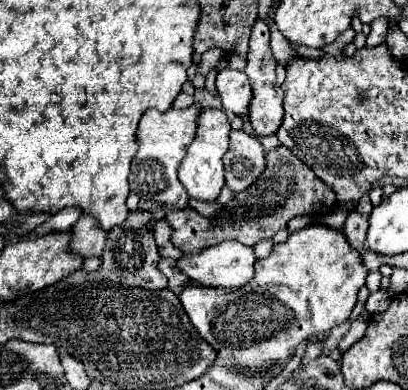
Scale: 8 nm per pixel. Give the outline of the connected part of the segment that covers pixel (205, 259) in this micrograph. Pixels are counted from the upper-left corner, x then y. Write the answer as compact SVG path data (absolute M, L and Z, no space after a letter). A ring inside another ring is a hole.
M223 241L219 245L211 245L211 247L203 249L203 253L183 255L177 261L177 265L185 275L189 275L193 285L237 289L251 281L251 269L253 269L255 261L257 261L257 257L255 257L253 247L245 247L243 243L235 243L235 241Z

